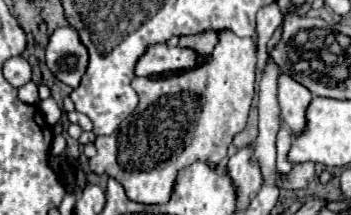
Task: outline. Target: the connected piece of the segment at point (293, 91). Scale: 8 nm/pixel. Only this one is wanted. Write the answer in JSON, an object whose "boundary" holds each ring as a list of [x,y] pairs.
{"boundary":[[[290,75],[278,77],[278,103],[282,109],[282,121],[298,135],[306,125],[306,107],[310,105],[312,95]]]}

